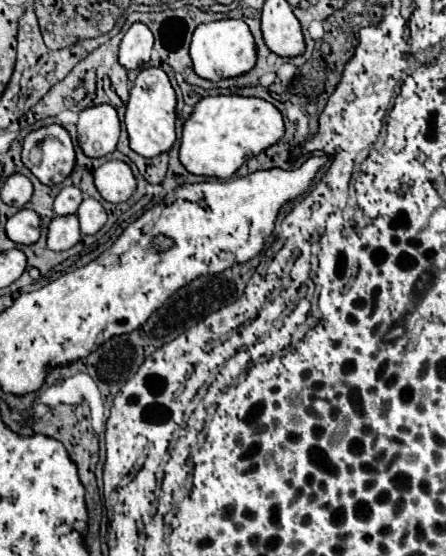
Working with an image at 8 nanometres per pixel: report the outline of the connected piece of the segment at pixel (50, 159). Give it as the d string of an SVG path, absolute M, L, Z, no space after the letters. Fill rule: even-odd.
M56 123L34 129L24 141L22 161L44 185L62 183L76 163L70 133Z

